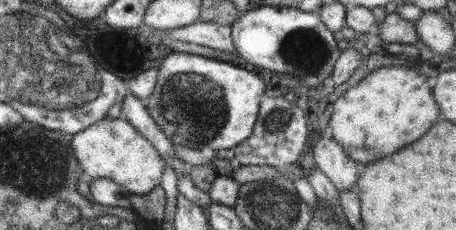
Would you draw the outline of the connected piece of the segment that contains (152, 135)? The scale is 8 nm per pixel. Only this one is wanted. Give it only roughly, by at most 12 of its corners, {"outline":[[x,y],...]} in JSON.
{"outline":[[129,92],[119,117],[151,142],[162,161],[174,155],[170,140],[146,110]]}

